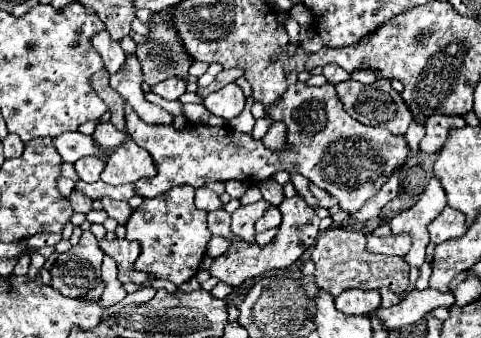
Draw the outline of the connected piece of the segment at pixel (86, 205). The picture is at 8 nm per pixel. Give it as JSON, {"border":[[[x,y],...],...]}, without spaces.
{"border":[[[73,190],[71,196],[69,196],[69,202],[71,202],[71,206],[73,206],[75,212],[83,212],[83,214],[87,214],[87,212],[91,210],[91,202],[93,202],[93,200],[87,198],[83,192]]]}

